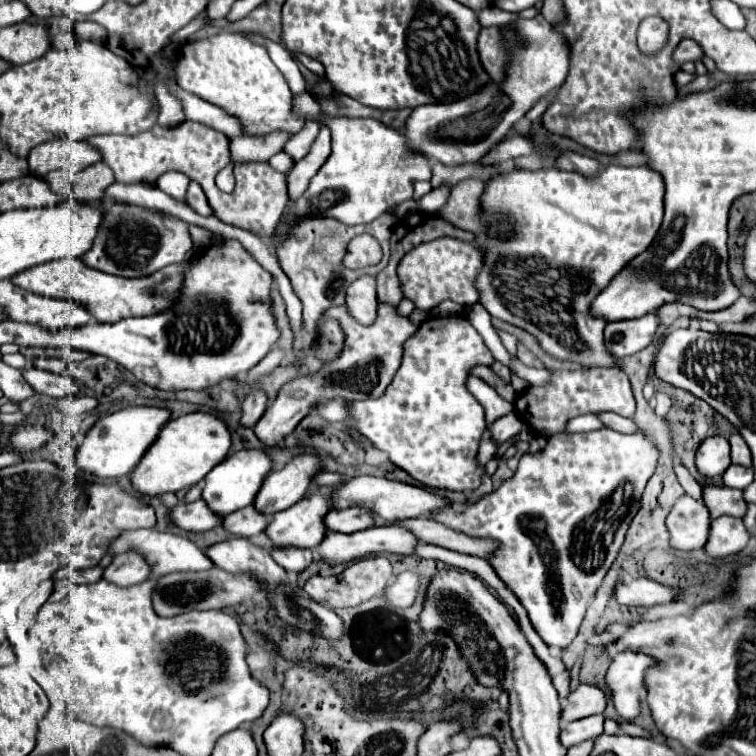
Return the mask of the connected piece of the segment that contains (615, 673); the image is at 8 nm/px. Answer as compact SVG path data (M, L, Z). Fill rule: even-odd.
M619 652L607 674L605 682L611 690L613 706L617 714L625 720L635 720L641 714L641 704L645 700L645 670L657 666L655 658L641 652ZM641 688L641 690L637 690Z

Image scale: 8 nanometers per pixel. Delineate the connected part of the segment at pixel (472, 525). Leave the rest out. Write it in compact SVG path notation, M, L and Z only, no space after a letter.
M601 428L581 434L553 434L541 452L523 454L517 472L503 480L495 492L485 494L481 500L465 506L465 510L441 510L437 522L463 534L473 534L473 538L493 538L501 542L501 550L489 558L489 564L519 598L545 644L565 648L577 636L589 602L613 566L629 524L641 506L641 494L657 470L657 464L659 448L643 430L621 434Z

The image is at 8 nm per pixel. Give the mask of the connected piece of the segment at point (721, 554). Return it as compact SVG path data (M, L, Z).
M719 516L711 522L705 554L711 558L727 558L741 552L747 546L747 540L749 540L749 534L741 518Z

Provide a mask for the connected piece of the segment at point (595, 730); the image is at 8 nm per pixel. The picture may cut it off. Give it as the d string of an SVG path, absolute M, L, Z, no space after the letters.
M595 714L595 716L583 718L583 720L569 722L559 734L561 744L565 748L569 748L569 746L577 746L587 740L595 740L599 734L603 734L603 720L605 720L603 714Z

